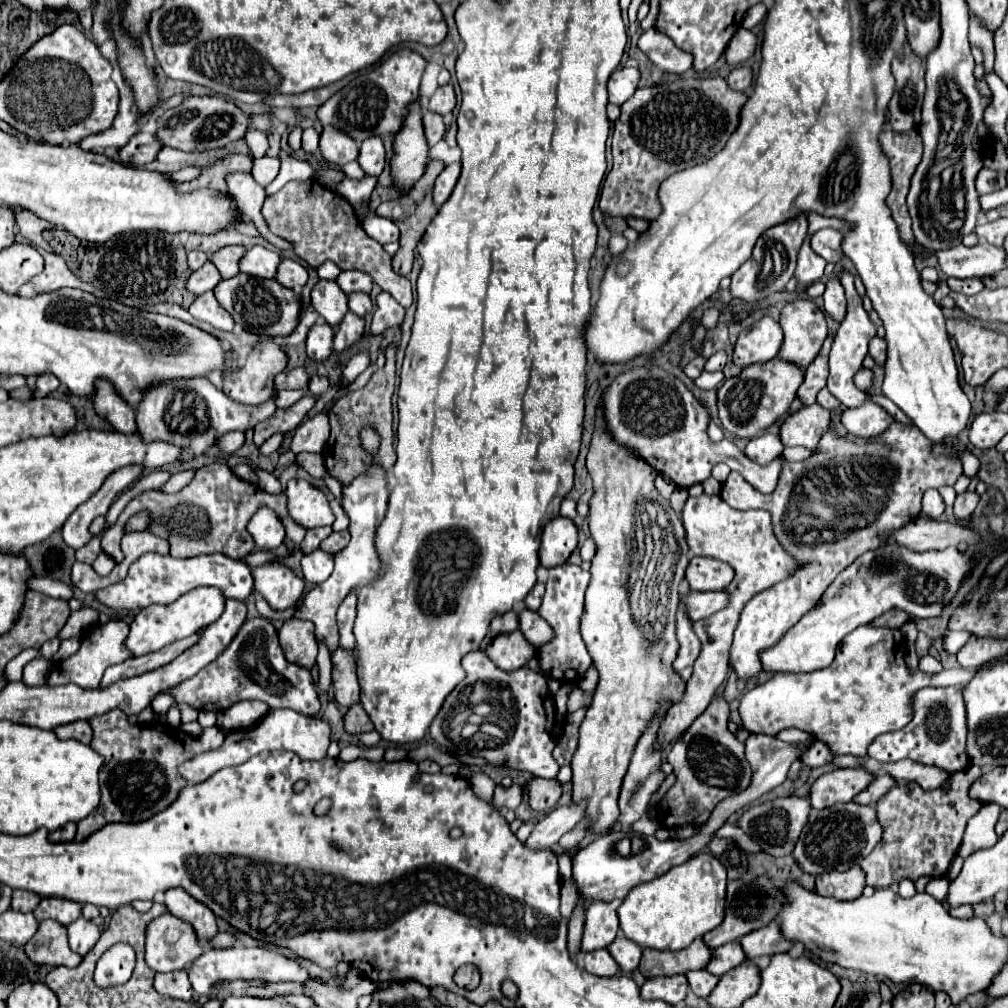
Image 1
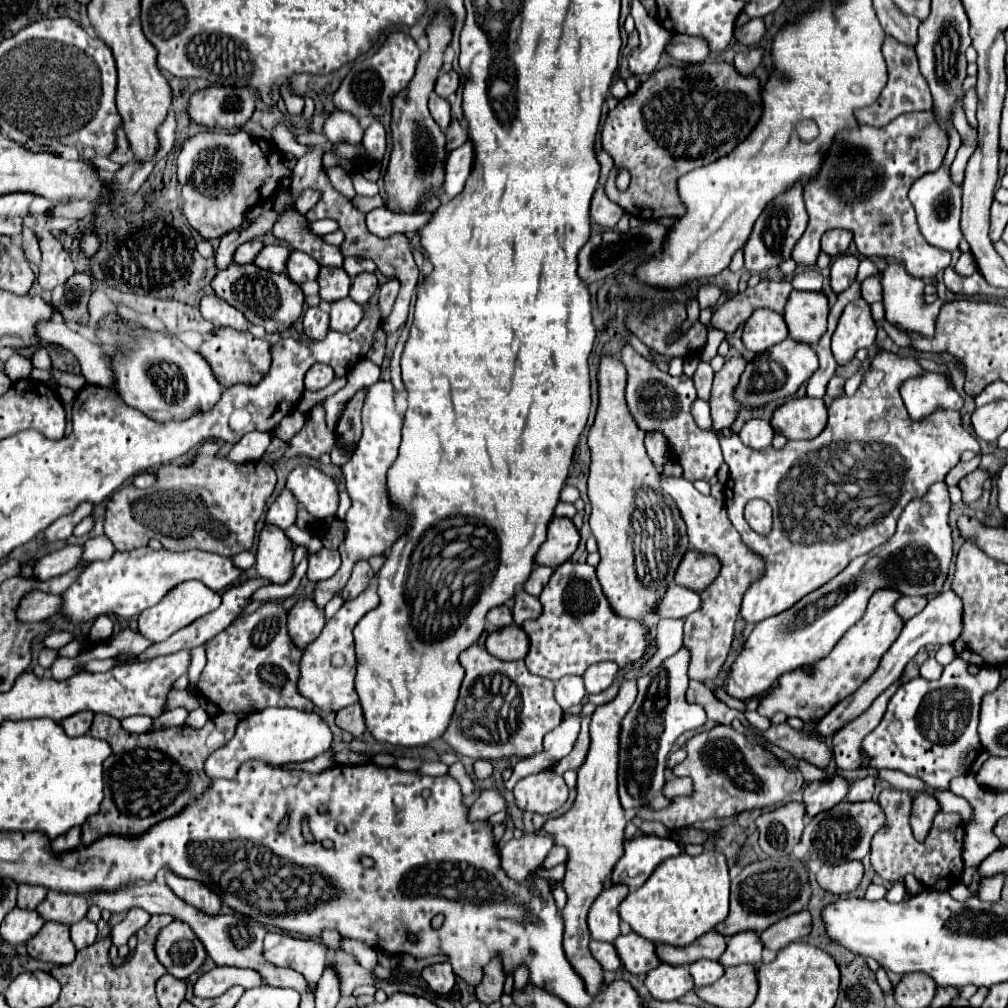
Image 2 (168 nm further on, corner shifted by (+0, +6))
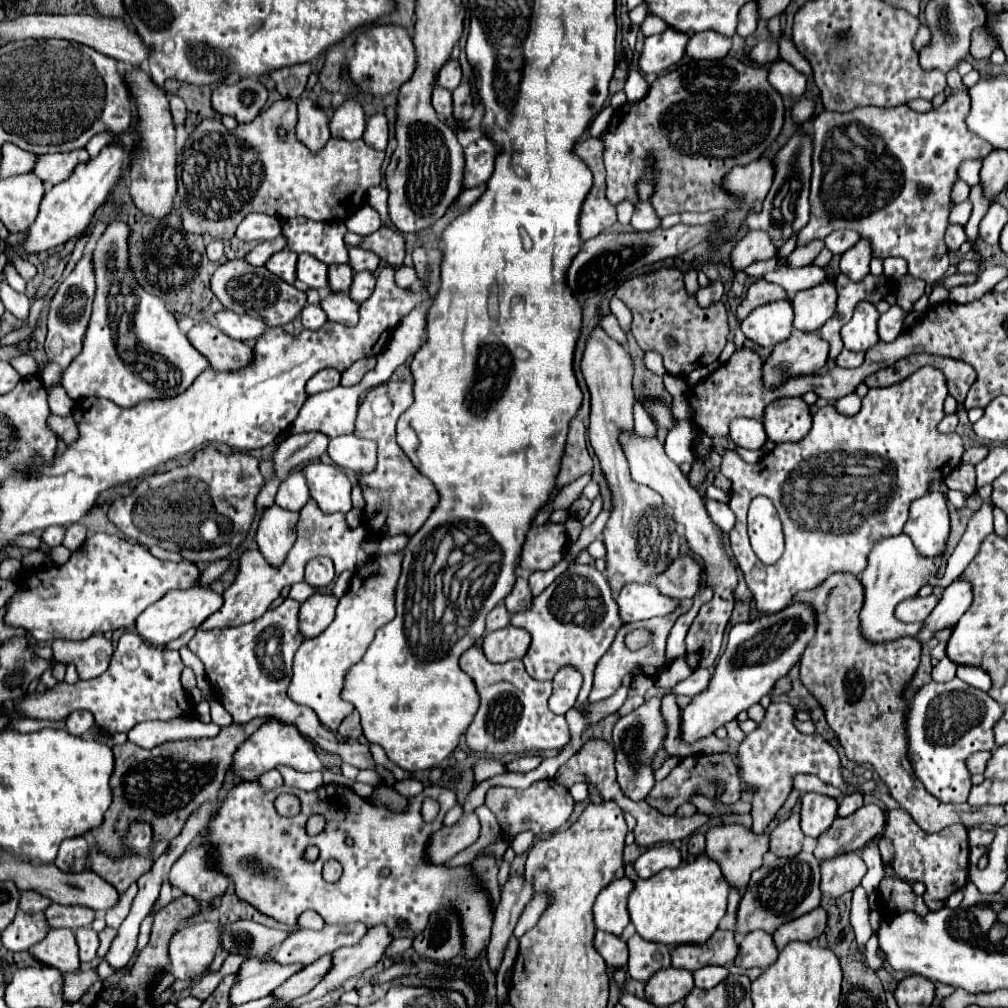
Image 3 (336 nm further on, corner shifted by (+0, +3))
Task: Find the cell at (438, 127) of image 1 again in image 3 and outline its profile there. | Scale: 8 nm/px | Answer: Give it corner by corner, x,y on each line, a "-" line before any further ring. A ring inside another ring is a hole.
435,87
433,89
433,109
441,119
451,117
451,91

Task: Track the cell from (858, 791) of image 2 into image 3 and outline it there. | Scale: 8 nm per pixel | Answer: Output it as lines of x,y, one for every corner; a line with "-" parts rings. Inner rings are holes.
851,793
851,795
847,795
847,797
843,799
843,803
839,803
839,815
841,815
841,817
847,817
847,815
851,815
853,811
857,811
863,803
865,803
865,801
863,801
863,795
861,795
861,793

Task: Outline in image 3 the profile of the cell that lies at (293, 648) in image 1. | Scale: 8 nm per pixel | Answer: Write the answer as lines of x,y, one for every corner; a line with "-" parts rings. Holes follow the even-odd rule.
315,593
301,603
299,609
299,633
303,639
313,639
321,635
335,617
337,599
331,595

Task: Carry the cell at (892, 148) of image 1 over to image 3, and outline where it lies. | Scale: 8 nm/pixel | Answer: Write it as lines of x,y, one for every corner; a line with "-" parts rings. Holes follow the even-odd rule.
951,93
949,99
929,111
917,113
907,105
897,109
855,109
855,113
821,111
813,119
813,175
811,175
811,219
797,235
797,247
815,239
825,239
835,229
855,229
861,239
869,239
873,257
901,257
907,261
907,273
923,279
927,285
937,283
949,269
949,251
943,243
943,233
948,226
952,208
951,185
957,179
955,171
963,159
985,157
993,147
981,141
965,123
971,109
971,97
967,93
-
857,143
867,143
867,149
-
833,165
837,169
849,169
847,175
831,177
-
829,173
829,175
827,175
-
865,179
865,181
863,181
-
865,185
871,185
871,197
865,197
-
917,185
929,187
929,199
919,199

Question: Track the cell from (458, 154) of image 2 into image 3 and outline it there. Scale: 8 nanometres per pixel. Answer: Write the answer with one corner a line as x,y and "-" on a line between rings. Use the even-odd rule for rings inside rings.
481,137
479,141
465,147
465,169
463,169
463,189
479,187
485,183
493,173
493,161
495,161
495,145

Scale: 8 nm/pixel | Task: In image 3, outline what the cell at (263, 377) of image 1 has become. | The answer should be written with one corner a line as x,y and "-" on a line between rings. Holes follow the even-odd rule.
197,323
187,333
187,337
191,345
207,357
215,371
239,371
251,365
253,361
251,345
227,337
211,323

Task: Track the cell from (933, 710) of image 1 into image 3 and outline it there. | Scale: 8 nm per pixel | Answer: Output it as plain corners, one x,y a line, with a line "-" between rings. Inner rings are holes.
959,677
947,681
947,683
925,683
911,699
907,711
905,711
905,733
907,733
907,757
913,767
915,777
925,785
929,793
933,793
943,803
963,803
967,801
969,789
971,789
971,773
967,771
967,759
977,751
987,751
995,747
993,741
993,721
1001,717
1003,709
997,701
993,701
985,691
975,689
961,681

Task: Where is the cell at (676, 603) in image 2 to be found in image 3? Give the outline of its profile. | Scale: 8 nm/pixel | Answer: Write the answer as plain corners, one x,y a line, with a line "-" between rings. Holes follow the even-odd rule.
651,583
625,585
625,589
621,589
617,597
617,603
619,603
621,619
625,623
637,623
651,617
663,617
673,613
679,607
679,601
663,595

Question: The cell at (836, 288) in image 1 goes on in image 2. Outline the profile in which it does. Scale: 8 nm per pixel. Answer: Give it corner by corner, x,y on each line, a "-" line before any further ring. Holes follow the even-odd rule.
843,254
835,258
835,262
831,264
831,288
837,294
855,282
857,266
859,266
859,258
853,254

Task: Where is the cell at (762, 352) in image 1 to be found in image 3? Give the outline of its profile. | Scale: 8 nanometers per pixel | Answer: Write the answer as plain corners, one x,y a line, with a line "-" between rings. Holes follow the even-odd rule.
785,299
757,307
745,321
741,321
741,331
761,347
773,347
785,341
793,331
791,301

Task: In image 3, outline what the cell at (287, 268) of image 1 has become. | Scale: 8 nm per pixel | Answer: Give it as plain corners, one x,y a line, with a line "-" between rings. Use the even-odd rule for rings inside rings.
301,253
297,259
297,281
311,289
327,287
327,265
307,253

